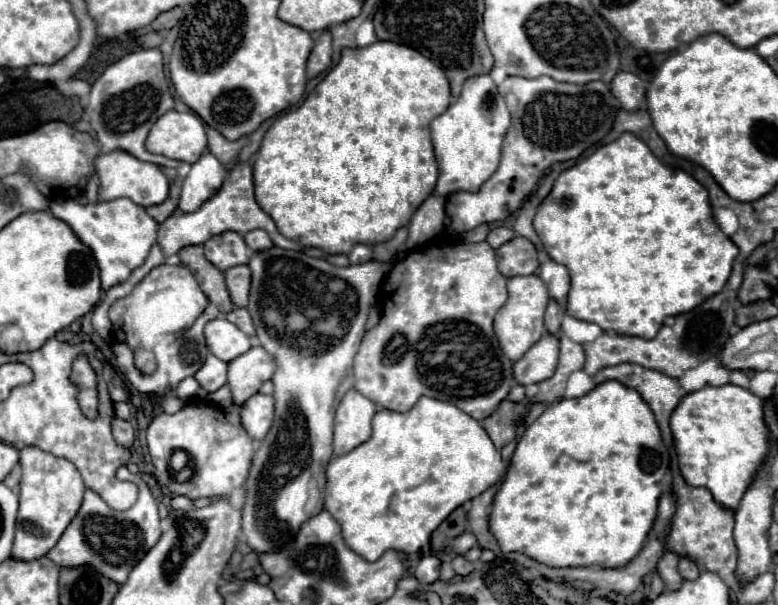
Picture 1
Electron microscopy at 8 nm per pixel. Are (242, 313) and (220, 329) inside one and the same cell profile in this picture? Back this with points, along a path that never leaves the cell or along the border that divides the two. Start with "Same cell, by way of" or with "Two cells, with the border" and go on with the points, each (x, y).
Two cells, with the border (224, 315), (226, 320), (229, 320), (232, 324), (235, 324), (242, 332), (245, 332), (249, 337), (254, 338)

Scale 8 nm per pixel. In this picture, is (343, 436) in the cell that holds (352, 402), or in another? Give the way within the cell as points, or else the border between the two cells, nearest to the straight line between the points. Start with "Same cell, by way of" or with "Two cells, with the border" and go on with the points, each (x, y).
Same cell, by way of (346, 430)

